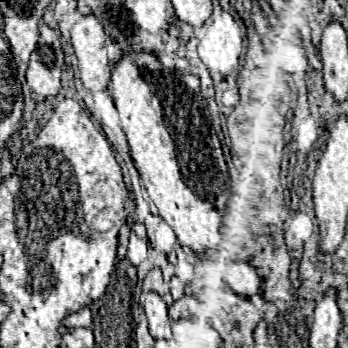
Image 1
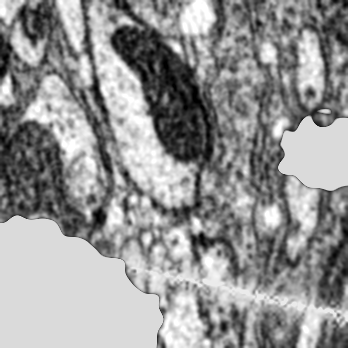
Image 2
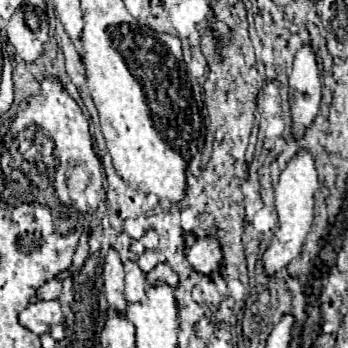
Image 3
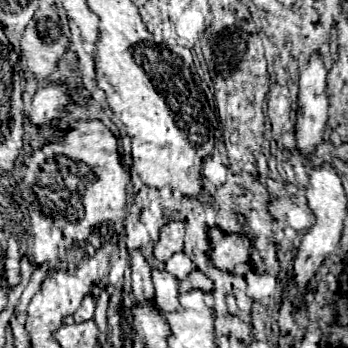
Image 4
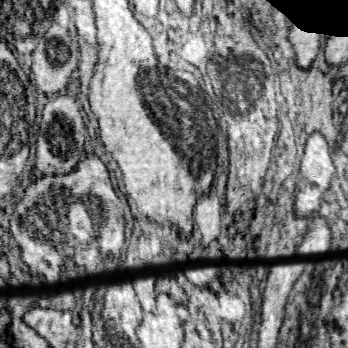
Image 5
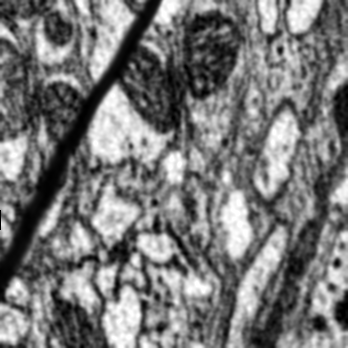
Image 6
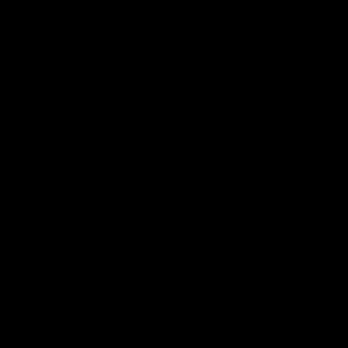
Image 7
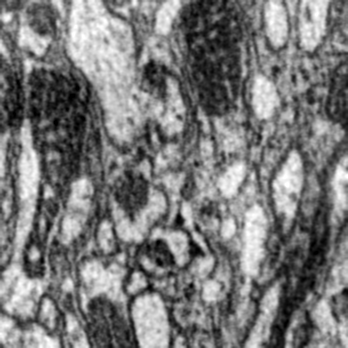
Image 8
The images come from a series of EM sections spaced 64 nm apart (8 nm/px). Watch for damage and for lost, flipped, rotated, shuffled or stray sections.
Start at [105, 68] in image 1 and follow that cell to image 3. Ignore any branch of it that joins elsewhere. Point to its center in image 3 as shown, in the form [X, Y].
[67, 1]

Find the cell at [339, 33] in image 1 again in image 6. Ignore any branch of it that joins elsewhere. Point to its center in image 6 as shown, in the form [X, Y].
[284, 136]

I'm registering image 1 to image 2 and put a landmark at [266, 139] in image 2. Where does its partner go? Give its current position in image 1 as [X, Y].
[288, 151]

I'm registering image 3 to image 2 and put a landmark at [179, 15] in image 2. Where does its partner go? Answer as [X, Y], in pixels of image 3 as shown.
[178, 13]

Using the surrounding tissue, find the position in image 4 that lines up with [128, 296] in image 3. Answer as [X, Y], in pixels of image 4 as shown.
[163, 304]

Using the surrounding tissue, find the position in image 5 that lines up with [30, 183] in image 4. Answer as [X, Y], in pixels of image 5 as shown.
[18, 201]

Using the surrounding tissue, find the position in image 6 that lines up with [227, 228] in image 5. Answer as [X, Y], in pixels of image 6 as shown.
[194, 178]

